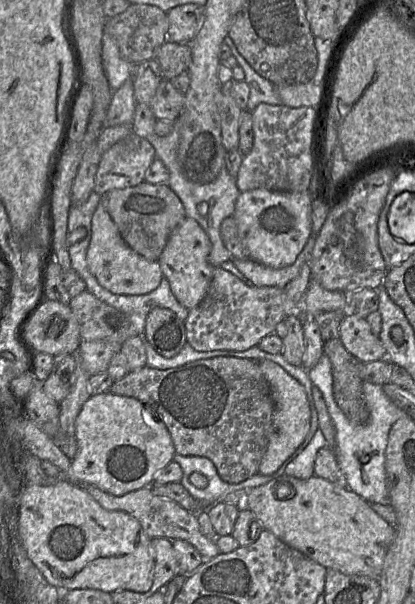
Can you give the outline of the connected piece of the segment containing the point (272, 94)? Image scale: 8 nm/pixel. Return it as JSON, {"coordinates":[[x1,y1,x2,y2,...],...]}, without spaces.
{"coordinates":[[227,35,224,39,236,58,238,65,244,70,245,82,250,88,249,101,247,103,247,111,252,112,260,103,270,105,283,105,276,87,267,79,260,76,247,62,247,60,239,53,233,40]]}

